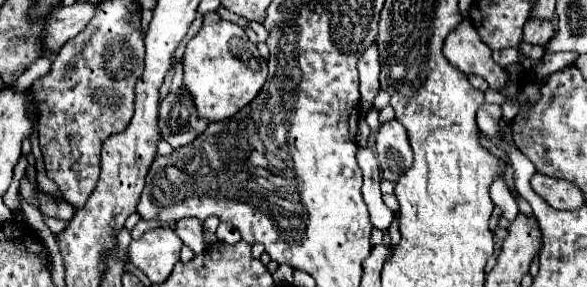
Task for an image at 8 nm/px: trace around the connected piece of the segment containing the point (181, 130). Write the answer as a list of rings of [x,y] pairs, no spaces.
[[[176,92],[168,94],[168,98],[160,104],[158,126],[162,138],[176,150],[202,134],[208,122],[196,114],[194,100],[188,92]]]

